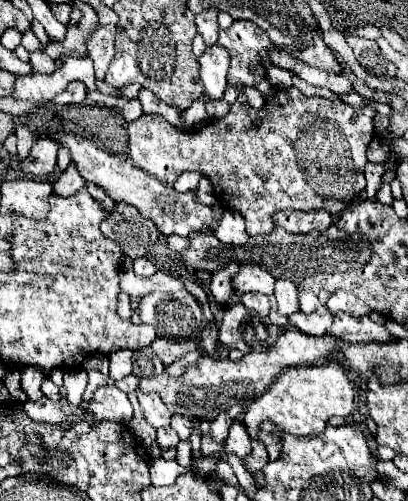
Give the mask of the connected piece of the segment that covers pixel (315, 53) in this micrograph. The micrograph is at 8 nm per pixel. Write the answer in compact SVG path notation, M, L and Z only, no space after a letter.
M314 29L314 47L304 49L304 51L292 51L292 49L284 49L284 51L290 53L290 55L294 55L296 59L302 59L304 63L308 63L312 67L324 69L326 73L334 73L334 75L340 75L342 73L340 63L336 61L334 53L322 41L322 33L316 31L316 29Z

